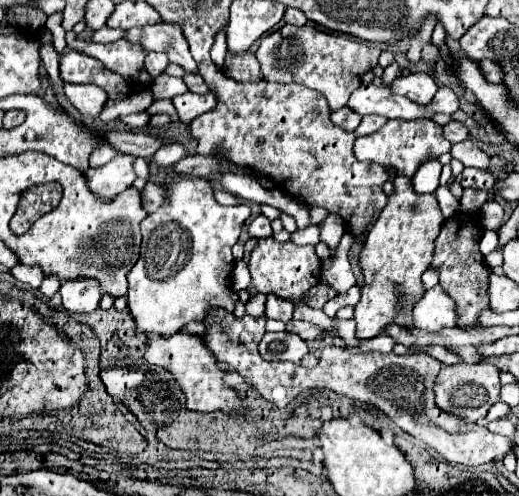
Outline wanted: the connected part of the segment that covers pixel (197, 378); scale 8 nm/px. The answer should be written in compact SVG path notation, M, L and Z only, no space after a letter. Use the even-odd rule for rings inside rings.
M183 331L173 333L169 337L151 335L147 341L145 359L147 359L147 363L161 365L163 369L169 369L175 375L177 383L181 385L183 393L187 395L187 407L193 411L233 413L241 405L235 391L223 383L223 371L215 365L213 355L209 355L209 349L205 349L205 343L197 335L187 335Z

